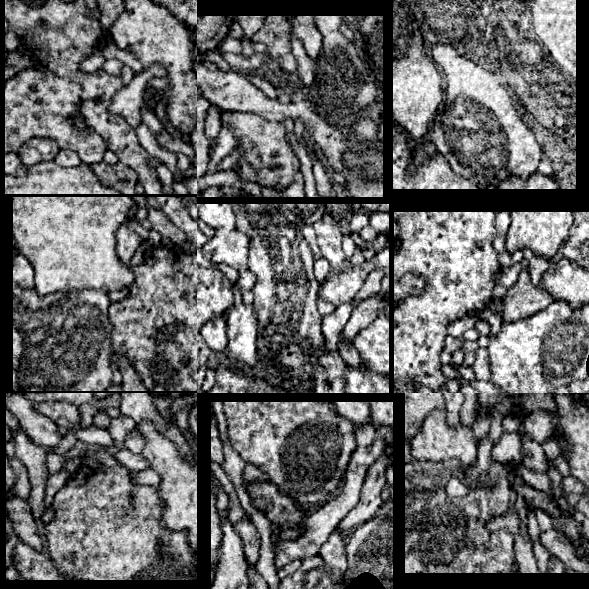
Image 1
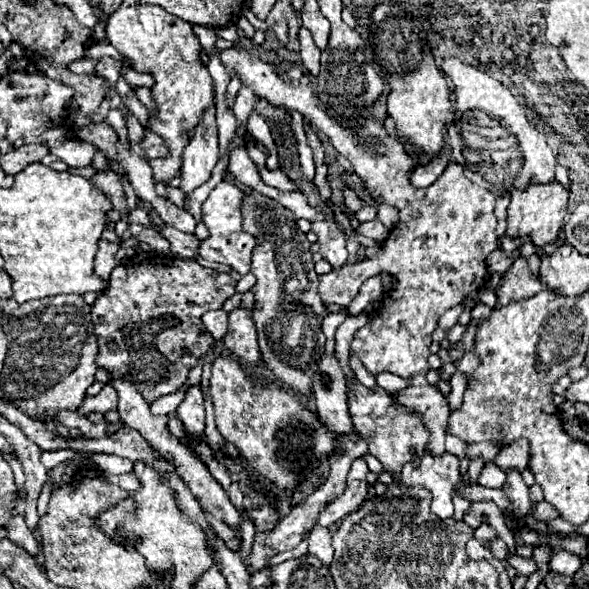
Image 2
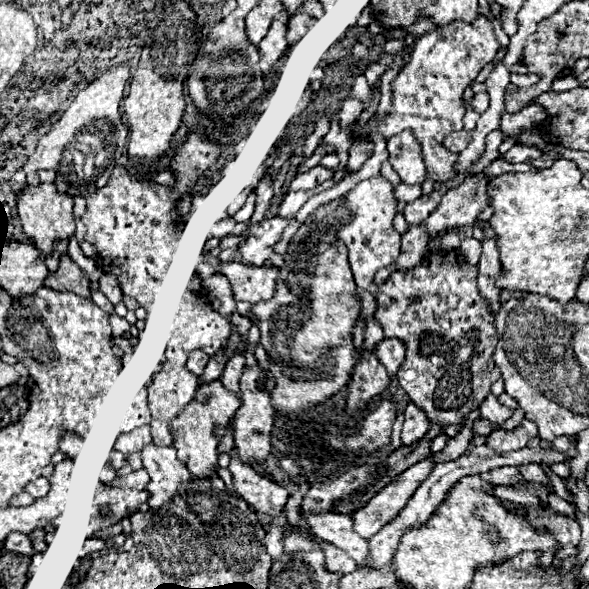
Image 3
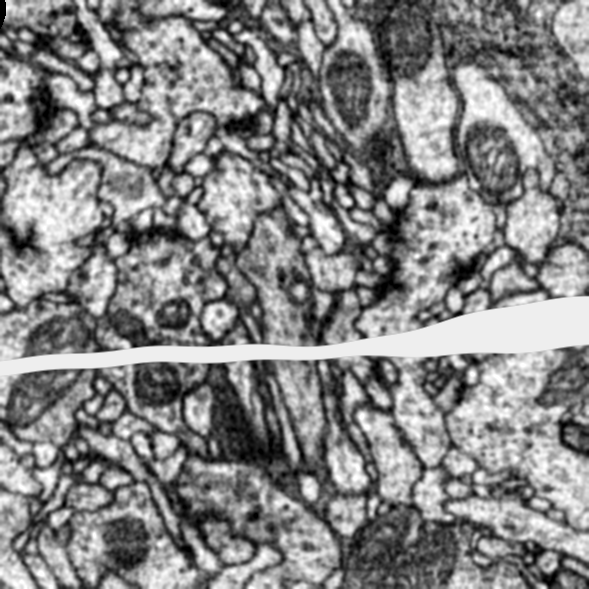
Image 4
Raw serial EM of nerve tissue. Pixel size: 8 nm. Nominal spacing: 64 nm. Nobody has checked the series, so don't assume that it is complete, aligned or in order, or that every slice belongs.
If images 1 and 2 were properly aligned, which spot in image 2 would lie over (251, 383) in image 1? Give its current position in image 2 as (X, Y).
(252, 367)

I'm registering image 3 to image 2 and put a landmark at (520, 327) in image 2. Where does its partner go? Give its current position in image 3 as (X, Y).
(65, 317)

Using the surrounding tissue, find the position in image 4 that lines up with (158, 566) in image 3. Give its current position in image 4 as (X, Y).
(448, 581)

